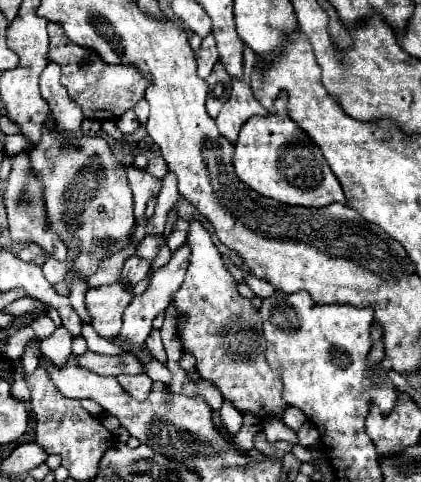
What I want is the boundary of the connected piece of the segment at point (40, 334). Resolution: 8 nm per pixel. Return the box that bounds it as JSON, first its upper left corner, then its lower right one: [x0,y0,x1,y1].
[30,315,56,339]

